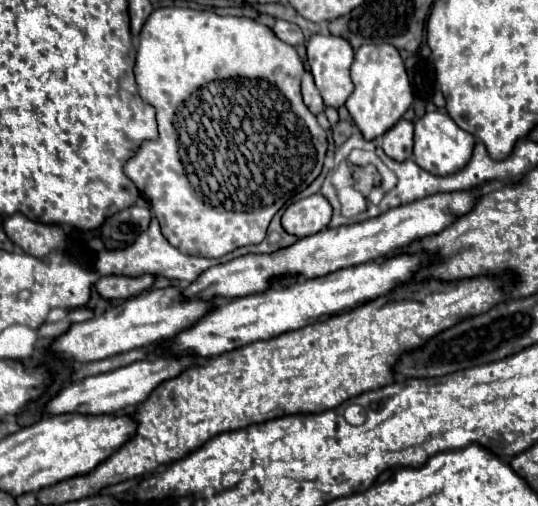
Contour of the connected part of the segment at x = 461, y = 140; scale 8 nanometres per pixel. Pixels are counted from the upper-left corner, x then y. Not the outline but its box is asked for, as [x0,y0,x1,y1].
[414,112,476,176]

